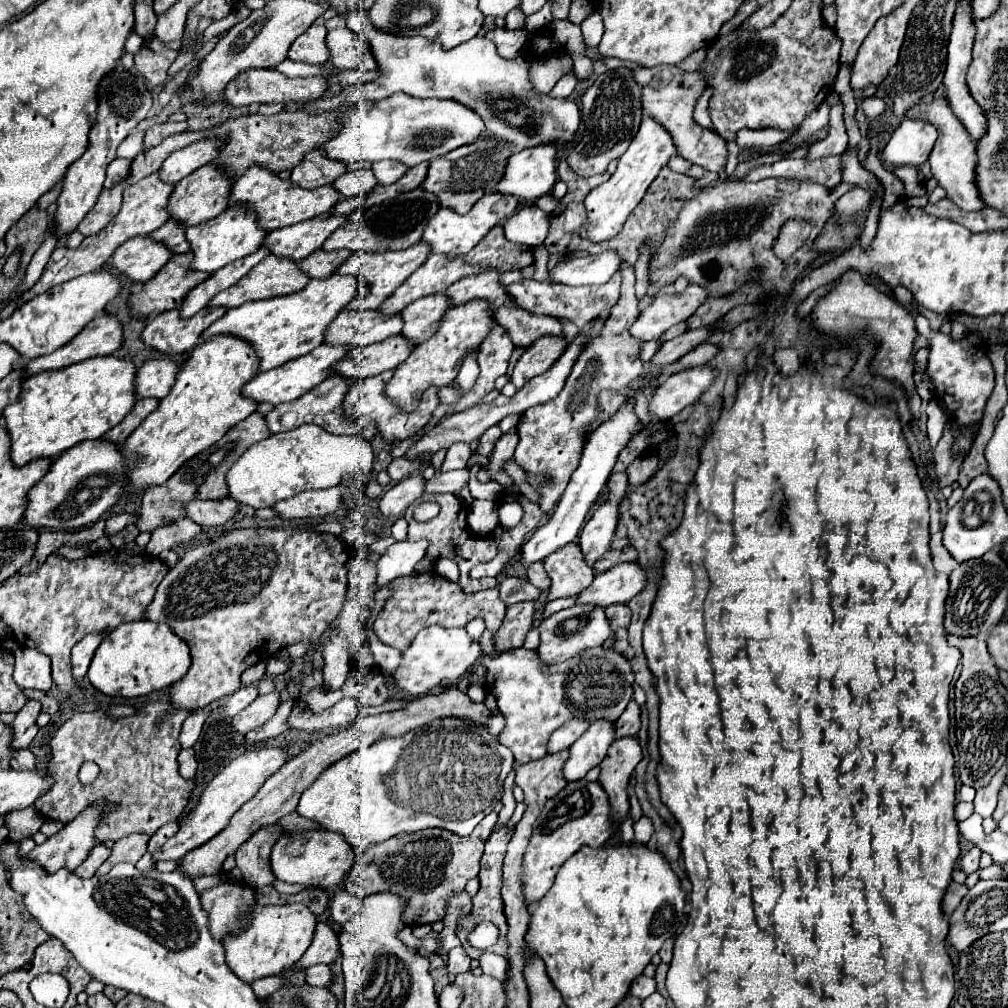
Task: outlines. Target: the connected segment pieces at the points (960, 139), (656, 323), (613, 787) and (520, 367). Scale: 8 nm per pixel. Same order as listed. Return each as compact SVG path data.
M936 98L932 104L916 104L912 110L908 110L910 116L914 118L922 118L928 120L936 126L938 130L938 140L934 144L933 150L930 153L928 162L930 163L932 176L938 180L938 186L942 186L948 194L948 198L960 206L962 210L980 210L984 208L976 184L974 184L974 164L976 164L976 146L970 140L968 132L964 130L964 126L958 122L958 118L952 114L950 106L946 104L944 98Z
M688 284L682 294L656 292L654 302L640 312L630 332L640 340L660 340L670 326L690 318L690 314L694 314L694 310L698 310L708 296L710 294L706 294L706 290L698 284Z
M632 736L618 738L610 750L608 756L602 760L600 768L600 778L598 782L604 786L610 804L612 804L612 814L614 818L626 818L628 814L628 796L626 796L626 786L630 780L630 774L634 772L636 764L642 760L642 748L640 742Z
M554 336L538 338L538 342L534 342L534 346L528 346L524 354L520 356L520 360L516 362L514 372L510 376L512 384L516 388L522 388L534 376L544 374L560 358L564 350L566 350L564 336L562 338L554 338Z

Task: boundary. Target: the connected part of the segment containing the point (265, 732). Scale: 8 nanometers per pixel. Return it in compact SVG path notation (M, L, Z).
M294 700L282 702L282 704L278 706L276 714L274 714L266 724L250 730L250 732L246 734L246 738L248 738L248 740L266 740L266 738L274 738L274 736L280 736L282 732L286 732L286 730L288 730L286 718L288 718L292 706L294 706Z

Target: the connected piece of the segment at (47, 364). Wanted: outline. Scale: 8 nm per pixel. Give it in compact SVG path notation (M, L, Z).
M102 312L94 318L94 322L90 322L82 330L82 334L72 338L66 346L62 346L52 354L28 360L24 368L28 376L44 370L58 370L62 366L70 366L94 356L112 354L122 346L122 340L124 340L122 322L116 316Z

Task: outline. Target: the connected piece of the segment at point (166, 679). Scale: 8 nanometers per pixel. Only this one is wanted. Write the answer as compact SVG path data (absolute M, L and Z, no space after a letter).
M138 620L118 626L104 638L90 662L88 680L106 696L136 698L172 686L188 672L188 668L190 648L174 634L174 630L170 630L170 626Z

